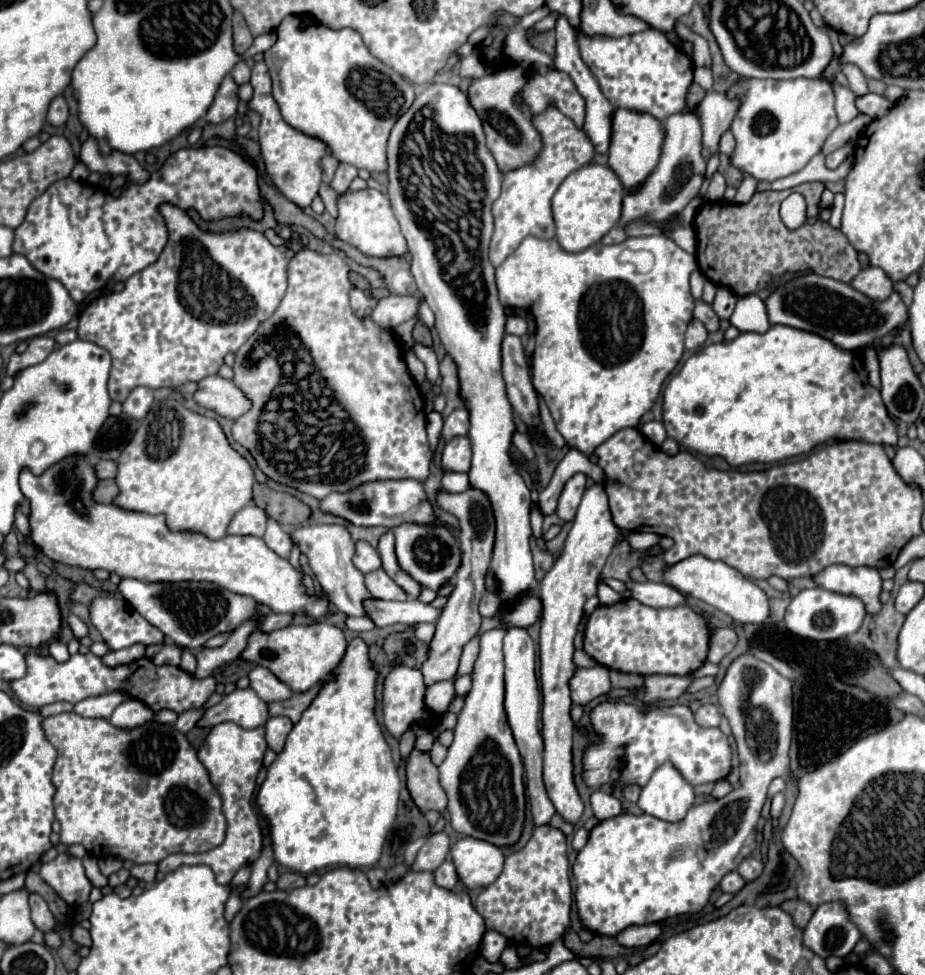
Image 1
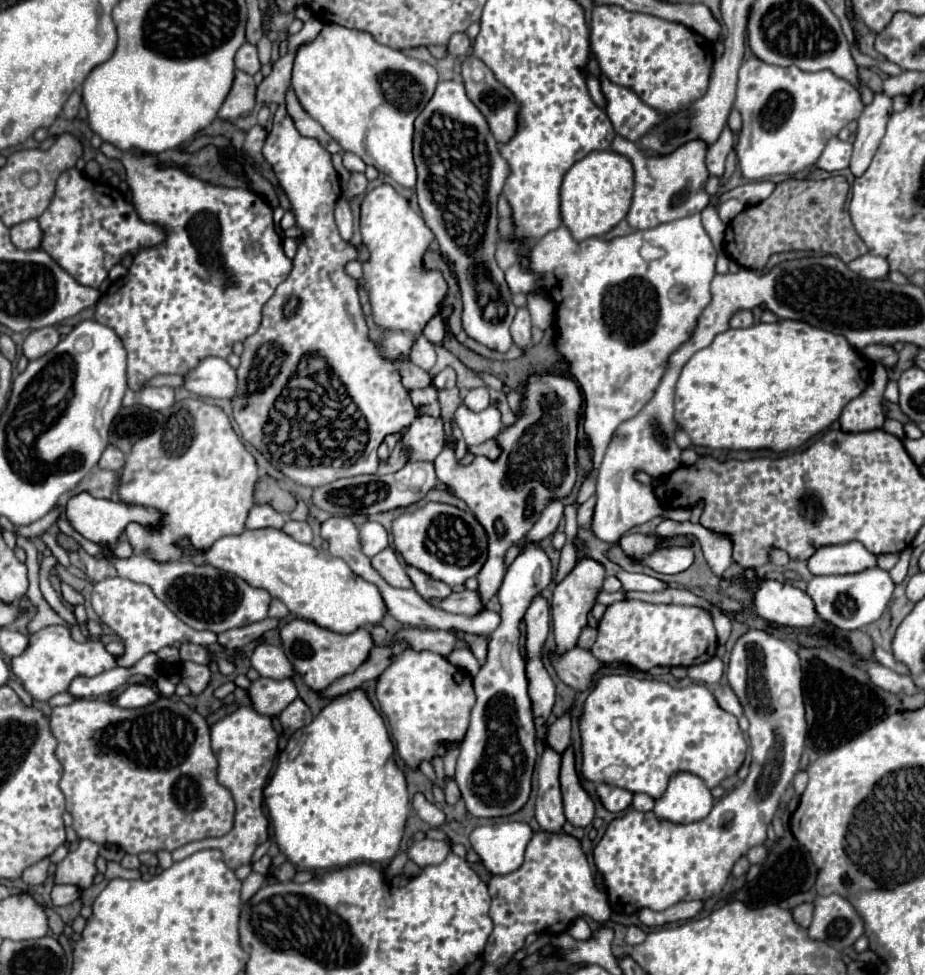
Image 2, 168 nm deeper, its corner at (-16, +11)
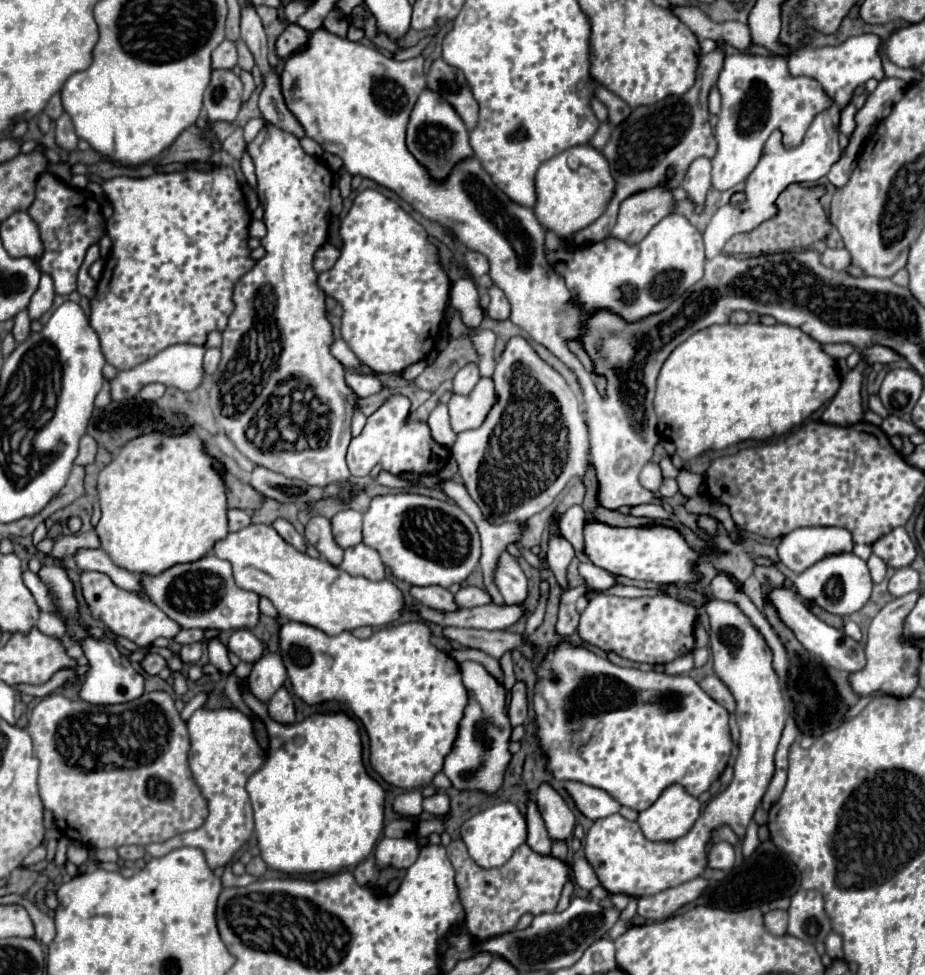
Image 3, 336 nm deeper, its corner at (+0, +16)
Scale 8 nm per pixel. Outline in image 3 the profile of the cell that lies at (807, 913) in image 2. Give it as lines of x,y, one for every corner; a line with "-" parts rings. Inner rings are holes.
772,910
768,914
764,914
764,926
770,934
782,936
786,934
786,926
788,926
788,912
786,910

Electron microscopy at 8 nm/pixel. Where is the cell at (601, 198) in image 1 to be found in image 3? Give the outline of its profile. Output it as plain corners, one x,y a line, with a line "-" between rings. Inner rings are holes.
590,144
572,146
558,156
546,160
536,172
536,204
538,222
560,238
570,238
580,228
586,228
604,212
604,204
612,198
612,176
608,162

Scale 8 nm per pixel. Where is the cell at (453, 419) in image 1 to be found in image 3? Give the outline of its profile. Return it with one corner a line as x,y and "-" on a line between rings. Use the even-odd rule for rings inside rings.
470,362
470,364
462,366
462,368
458,370
458,374
454,376
454,392
456,392
456,394
468,394
468,392
472,392
472,388
476,386
478,380
480,380
478,364

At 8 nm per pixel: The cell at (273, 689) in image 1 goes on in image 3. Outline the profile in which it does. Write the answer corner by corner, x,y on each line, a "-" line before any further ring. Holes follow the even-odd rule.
236,630
228,640
228,650
250,664
262,656
262,644
250,630

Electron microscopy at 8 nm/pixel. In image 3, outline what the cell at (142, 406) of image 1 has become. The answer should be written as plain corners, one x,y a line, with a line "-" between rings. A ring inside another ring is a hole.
148,384
140,390
140,398
142,400
158,400
164,394
166,386
164,384

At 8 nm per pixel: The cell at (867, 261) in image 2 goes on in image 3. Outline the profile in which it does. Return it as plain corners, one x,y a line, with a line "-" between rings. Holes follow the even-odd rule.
826,248
820,256
820,262
826,266
826,268
832,268
832,270
846,270
850,266
850,256
848,252
842,248
842,250
834,250
834,248

